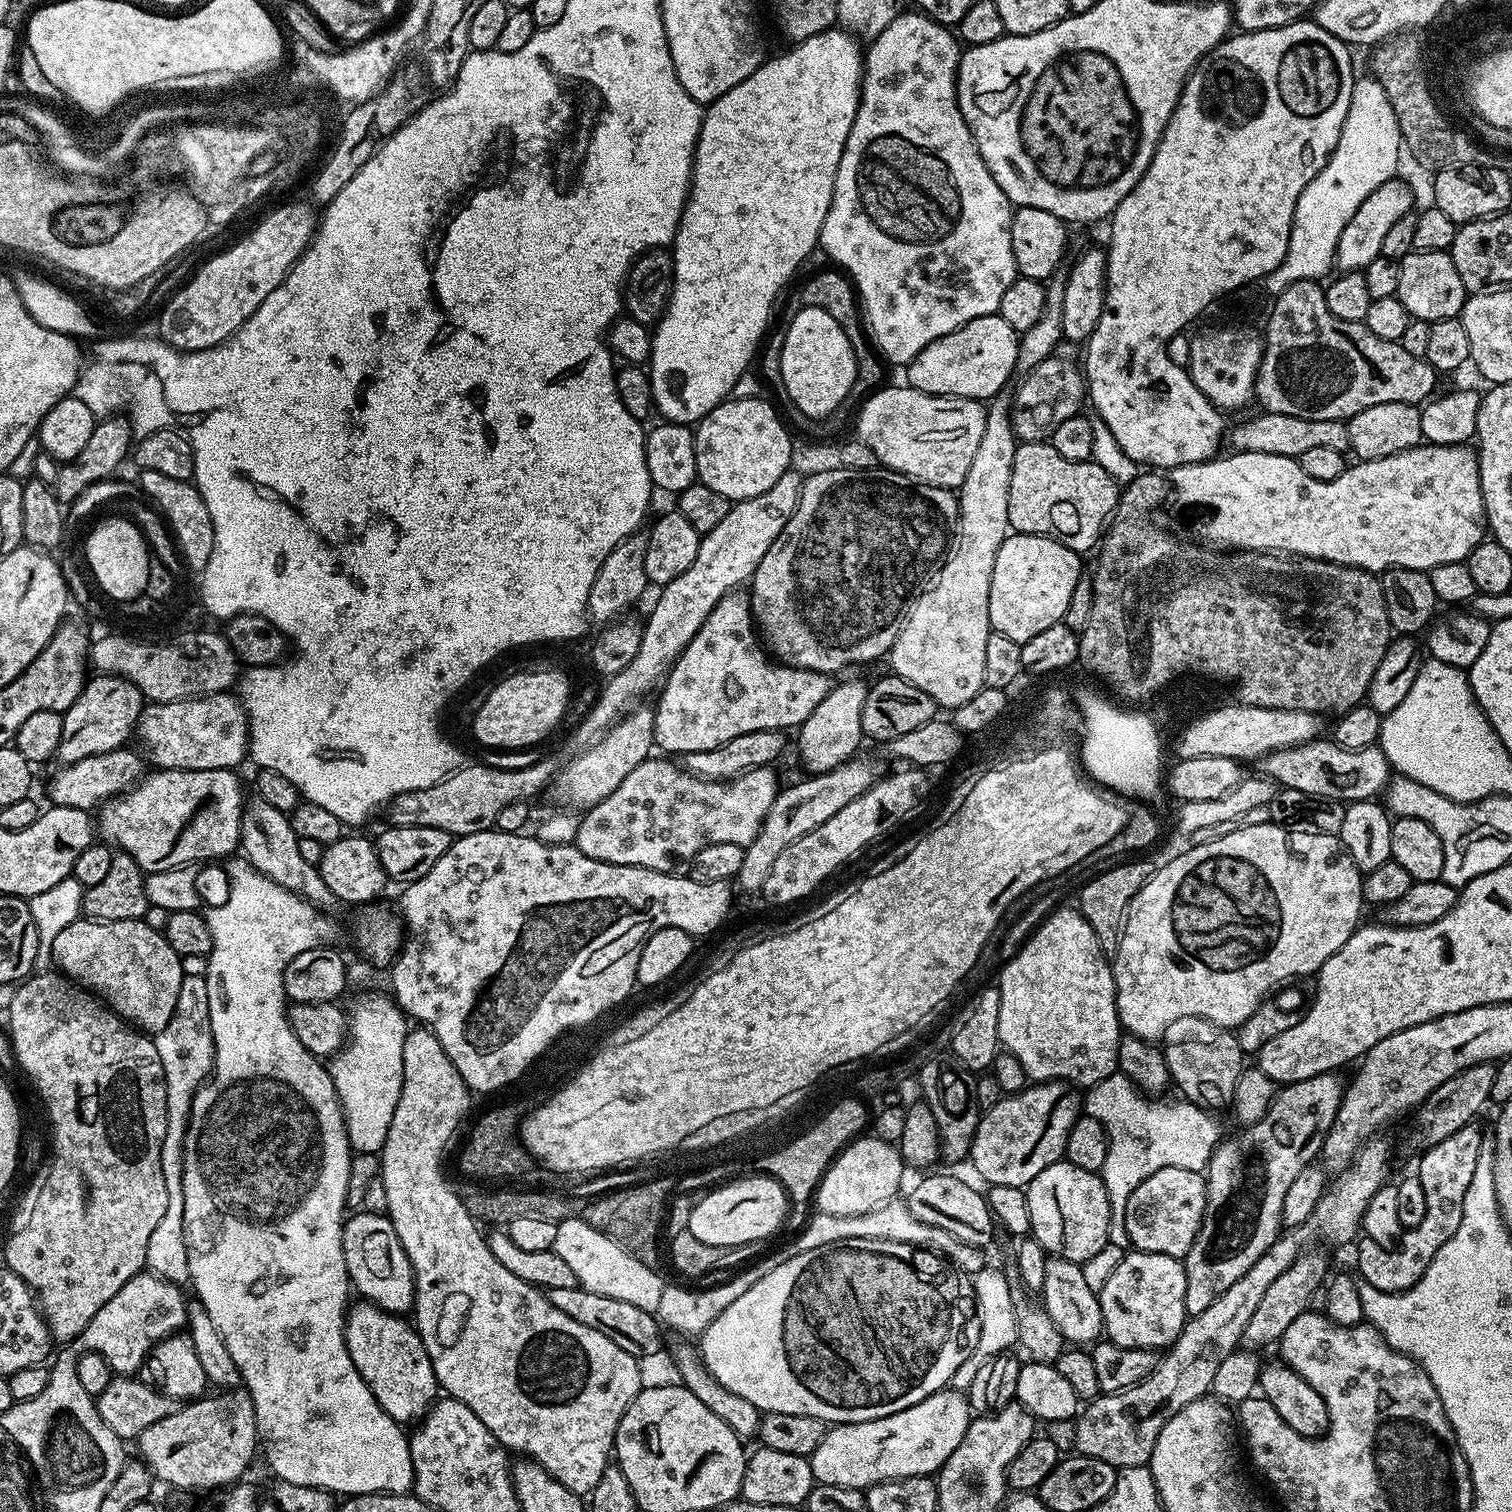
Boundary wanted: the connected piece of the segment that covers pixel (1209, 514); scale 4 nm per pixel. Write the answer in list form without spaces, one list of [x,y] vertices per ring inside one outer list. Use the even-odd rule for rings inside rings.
[[[1421,443],[1405,452],[1390,454],[1377,460],[1362,460],[1345,467],[1344,473],[1330,482],[1318,482],[1302,470],[1299,459],[1278,454],[1258,454],[1257,452],[1232,452],[1228,456],[1204,460],[1200,464],[1184,464],[1170,472],[1170,500],[1176,503],[1188,515],[1192,523],[1192,532],[1200,540],[1213,544],[1220,550],[1247,550],[1249,552],[1275,552],[1290,556],[1309,556],[1315,560],[1329,560],[1335,564],[1344,564],[1348,568],[1365,568],[1373,574],[1383,574],[1389,568],[1409,568],[1419,572],[1428,572],[1434,566],[1446,562],[1467,561],[1469,554],[1486,539],[1486,517],[1484,499],[1480,489],[1480,461],[1471,447],[1458,444]]]

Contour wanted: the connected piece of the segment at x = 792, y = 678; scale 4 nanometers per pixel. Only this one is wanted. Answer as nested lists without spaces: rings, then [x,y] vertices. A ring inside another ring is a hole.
[[[737,590],[725,594],[718,606],[710,610],[706,622],[702,622],[698,634],[694,634],[684,653],[676,659],[663,684],[664,693],[654,704],[654,744],[659,751],[660,748],[664,751],[661,753],[683,754],[714,750],[722,746],[722,742],[730,742],[730,738],[738,738],[738,734],[750,734],[754,730],[799,729],[800,723],[814,714],[814,706],[830,694],[834,680],[827,672],[792,668],[770,658],[754,627],[752,597],[747,591]]]

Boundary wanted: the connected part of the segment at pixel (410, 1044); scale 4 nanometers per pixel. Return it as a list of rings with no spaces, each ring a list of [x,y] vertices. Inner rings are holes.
[[[416,1026],[405,1035],[402,1046],[402,1066],[404,1067],[404,1081],[402,1082],[402,1094],[398,1098],[398,1106],[394,1106],[394,1118],[390,1118],[390,1130],[386,1134],[384,1147],[380,1149],[380,1175],[378,1179],[386,1186],[386,1202],[388,1203],[387,1217],[391,1220],[394,1230],[398,1234],[398,1242],[402,1242],[402,1250],[406,1250],[406,1258],[410,1258],[412,1267],[412,1277],[416,1283],[416,1303],[414,1305],[414,1327],[420,1333],[422,1342],[426,1346],[426,1354],[430,1354],[430,1362],[434,1366],[437,1385],[444,1388],[449,1397],[474,1410],[494,1434],[494,1438],[509,1453],[519,1454],[521,1457],[533,1460],[540,1464],[547,1472],[566,1490],[590,1494],[594,1486],[598,1486],[598,1478],[607,1470],[610,1461],[614,1456],[614,1445],[616,1442],[616,1431],[620,1425],[622,1414],[630,1406],[630,1402],[640,1393],[642,1381],[640,1381],[640,1368],[637,1357],[626,1354],[622,1346],[617,1346],[615,1342],[610,1342],[606,1334],[598,1334],[598,1330],[590,1330],[590,1326],[582,1326],[582,1322],[574,1322],[574,1318],[566,1318],[558,1306],[554,1306],[548,1301],[547,1295],[541,1289],[532,1284],[522,1282],[515,1274],[510,1274],[494,1254],[490,1254],[490,1246],[482,1231],[481,1225],[466,1210],[462,1196],[459,1196],[454,1189],[448,1185],[448,1180],[444,1177],[444,1172],[440,1169],[440,1163],[444,1160],[444,1151],[448,1148],[448,1143],[452,1140],[452,1135],[456,1132],[456,1127],[460,1124],[460,1119],[468,1112],[468,1096],[470,1089],[462,1082],[462,1078],[454,1070],[454,1062],[442,1050],[438,1038],[434,1033],[423,1026]]]

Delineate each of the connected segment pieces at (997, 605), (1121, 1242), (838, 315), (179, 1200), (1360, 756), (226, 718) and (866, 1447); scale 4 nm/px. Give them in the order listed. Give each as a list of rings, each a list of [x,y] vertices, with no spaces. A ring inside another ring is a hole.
[[[1012,534],[1005,538],[998,558],[994,558],[994,574],[990,578],[991,631],[1006,634],[1006,638],[1014,638],[1014,642],[1022,645],[1034,634],[1042,634],[1042,630],[1061,623],[1082,573],[1080,560],[1077,552],[1048,536]]]
[[[1119,1070],[1091,1085],[1083,1093],[1083,1111],[1098,1118],[1108,1135],[1106,1162],[1099,1174],[1104,1180],[1112,1207],[1108,1227],[1109,1243],[1082,1265],[1087,1285],[1097,1294],[1102,1286],[1106,1286],[1106,1278],[1114,1274],[1118,1262],[1122,1262],[1125,1249],[1129,1247],[1124,1211],[1130,1194],[1134,1194],[1138,1185],[1146,1182],[1154,1170],[1162,1170],[1162,1166],[1182,1166],[1182,1170],[1204,1172],[1217,1144],[1221,1143],[1220,1124],[1212,1117],[1215,1115],[1211,1111],[1205,1110],[1199,1103],[1175,1099],[1149,1098],[1132,1083],[1131,1078]]]
[[[843,271],[820,272],[812,276],[804,284],[804,289],[798,292],[801,305],[810,308],[821,308],[842,326],[846,338],[850,338],[850,346],[856,355],[856,381],[852,387],[851,399],[863,401],[873,390],[879,389],[885,383],[884,368],[886,364],[878,355],[865,325],[862,323],[862,312],[858,307],[858,293],[849,277]],[[884,380],[884,381],[883,381]]]
[[[185,976],[182,990],[178,990],[178,1006],[166,1030],[155,1033],[158,1058],[162,1062],[164,1071],[164,1085],[166,1086],[166,1138],[162,1142],[162,1178],[166,1178],[166,1214],[162,1214],[162,1222],[158,1222],[154,1234],[150,1234],[150,1246],[146,1246],[146,1268],[155,1276],[160,1276],[172,1284],[181,1286],[189,1283],[188,1259],[184,1245],[184,1199],[182,1198],[182,1170],[184,1169],[184,1135],[188,1129],[188,1115],[192,1109],[192,1096],[200,1085],[212,1075],[214,1062],[214,1042],[210,1030],[208,1017],[208,999],[204,997],[204,977]]]
[[[1317,738],[1309,744],[1271,752],[1259,761],[1258,767],[1267,779],[1280,788],[1298,790],[1309,798],[1316,799],[1317,796],[1320,802],[1376,800],[1387,789],[1390,779],[1390,765],[1381,748],[1346,750],[1331,738]]]
[[[231,691],[161,704],[148,702],[140,712],[134,736],[140,739],[139,747],[152,755],[157,769],[236,770],[248,756],[248,713]]]
[[[941,1390],[886,1418],[829,1427],[822,1442],[818,1442],[818,1450],[810,1457],[813,1481],[826,1486],[867,1490],[887,1480],[932,1476],[939,1473],[946,1458],[958,1450],[958,1442],[962,1442],[969,1423],[967,1395],[960,1390]]]

